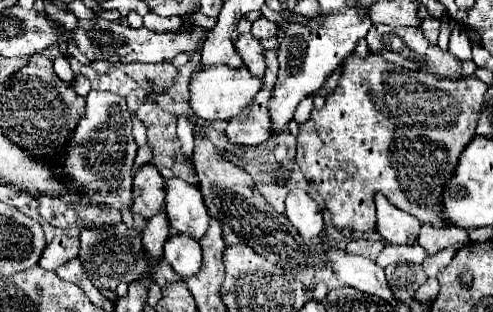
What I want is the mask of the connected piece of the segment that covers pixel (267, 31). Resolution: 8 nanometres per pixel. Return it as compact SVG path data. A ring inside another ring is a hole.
M263 16L259 20L253 22L251 26L251 34L257 38L257 40L265 40L265 38L271 38L277 34L277 24L275 22L269 22L265 20Z

